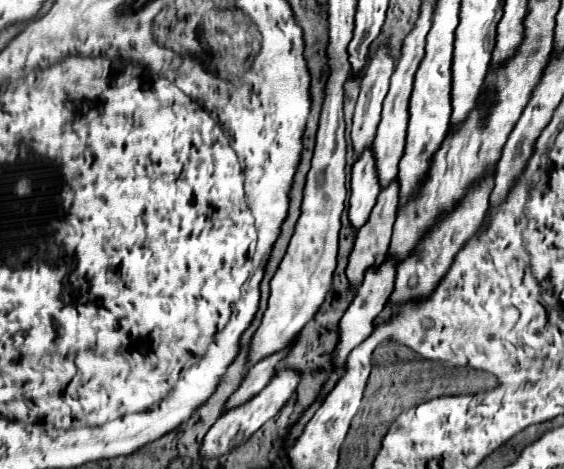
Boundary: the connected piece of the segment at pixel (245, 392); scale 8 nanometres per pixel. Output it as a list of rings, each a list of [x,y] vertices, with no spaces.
[[[287,344],[285,348],[281,348],[279,352],[273,352],[269,356],[265,356],[261,362],[257,362],[253,368],[249,368],[249,372],[245,374],[245,380],[241,384],[241,388],[229,398],[227,402],[227,410],[235,408],[237,404],[243,404],[245,400],[249,400],[251,396],[255,396],[257,392],[261,392],[261,388],[265,388],[265,384],[269,384],[269,380],[275,374],[275,366],[289,354],[291,344]]]

